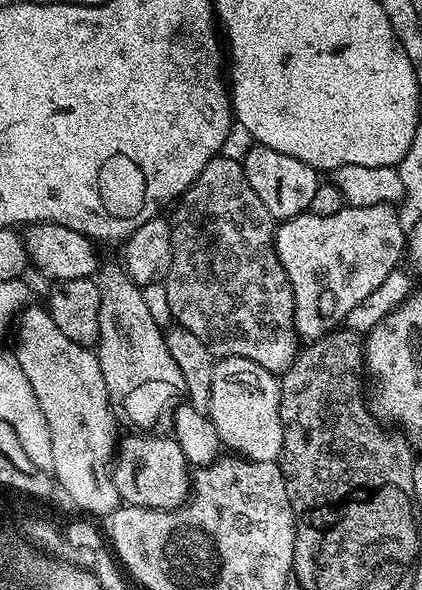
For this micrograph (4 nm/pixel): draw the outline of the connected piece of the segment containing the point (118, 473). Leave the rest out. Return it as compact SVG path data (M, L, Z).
M143 431L132 432L132 437L127 437L118 442L117 452L113 458L113 476L115 478L115 486L119 492L120 502L126 503L128 505L136 505L137 507L149 507L150 509L177 509L180 505L184 504L188 500L191 491L191 479L192 474L189 472L189 466L185 455L181 451L181 447L175 442L174 436L167 435L167 437L155 437L159 435L148 435Z

